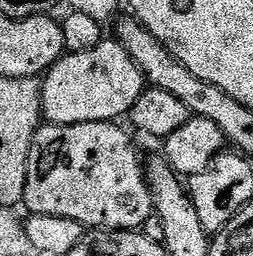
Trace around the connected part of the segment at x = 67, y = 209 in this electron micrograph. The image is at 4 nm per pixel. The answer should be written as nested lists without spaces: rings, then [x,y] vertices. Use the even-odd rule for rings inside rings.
[[[117,122],[42,125],[41,129],[35,132],[27,160],[24,209],[27,208],[29,214],[63,216],[63,220],[75,220],[86,228],[140,231],[155,212],[153,193],[149,191],[146,163],[143,158],[141,162],[141,154],[137,151],[136,144],[129,139],[130,131],[120,130],[119,127]]]

